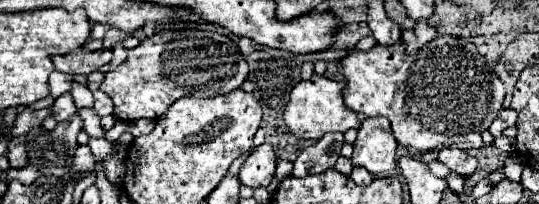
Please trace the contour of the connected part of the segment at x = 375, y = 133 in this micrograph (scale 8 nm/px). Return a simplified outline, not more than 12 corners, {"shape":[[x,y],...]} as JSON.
{"shape":[[383,116],[365,118],[351,164],[395,168],[397,140]]}

